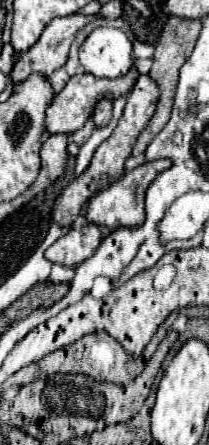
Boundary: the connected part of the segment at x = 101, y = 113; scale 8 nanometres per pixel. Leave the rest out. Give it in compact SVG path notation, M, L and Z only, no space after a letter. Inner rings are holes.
M101 99L95 107L95 113L93 113L93 121L97 127L101 125L107 125L111 119L111 101L109 99Z

